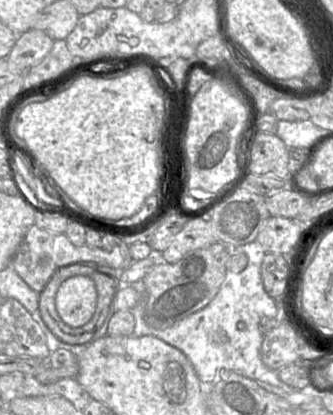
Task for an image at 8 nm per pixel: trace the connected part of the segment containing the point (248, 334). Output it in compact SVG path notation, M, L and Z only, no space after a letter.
M253 241L251 243L245 244L245 245L241 245L238 246L236 248L232 248L233 249L233 253L243 253L248 257L248 265L247 267L237 273L237 274L227 274L227 277L225 279L225 281L223 282L222 286L220 287L220 290L218 291L217 295L214 297L214 299L202 310L186 317L185 319L183 319L182 321L180 321L179 323L174 324L171 327L168 327L166 329L154 329L150 326L148 326L148 324L145 322L144 320L144 310L146 308L146 303L145 303L145 285L144 285L144 281L143 280L138 280L135 281L131 284L123 284L123 285L130 285L132 288L134 288L139 294L140 294L140 300L139 302L136 304L136 306L131 310L134 318L135 318L135 328L133 331L133 336L135 337L141 337L141 336L154 336L164 342L166 342L167 344L177 348L178 350L180 350L182 353L185 354L185 356L189 359L189 361L191 362L199 380L203 383L204 387L210 387L211 385L213 385L217 380L219 380L221 378L221 376L224 373L238 373L241 374L247 378L250 378L252 380L255 380L257 382L266 382L269 383L273 386L276 387L280 387L283 391L290 393L293 392L295 390L307 390L307 389L294 389L291 388L290 386L288 386L287 384L285 384L283 381L280 380L279 376L278 376L278 371L274 371L270 368L268 368L262 361L261 358L261 346L263 343L263 340L265 338L265 335L262 333L262 331L260 331L260 324L261 321L264 320L265 318L268 319L272 319L272 318L276 318L277 314L278 314L278 309L277 309L277 305L276 305L276 301L270 297L268 295L268 293L266 292L264 285L263 285L263 280L262 280L262 276L261 276L261 265L263 262L263 259L266 255L265 250L263 249L263 247L259 244L258 241Z

